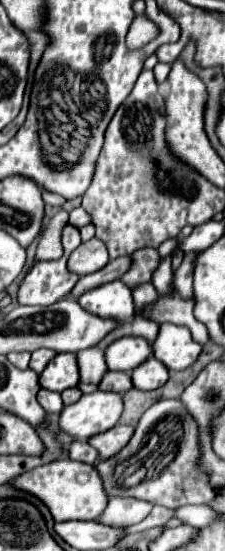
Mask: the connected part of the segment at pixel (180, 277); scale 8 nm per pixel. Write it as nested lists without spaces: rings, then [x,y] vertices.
[[[195,251],[193,253],[185,253],[183,255],[183,263],[179,267],[179,271],[175,273],[175,285],[179,289],[179,293],[183,293],[185,297],[193,295],[193,259],[195,259]]]

